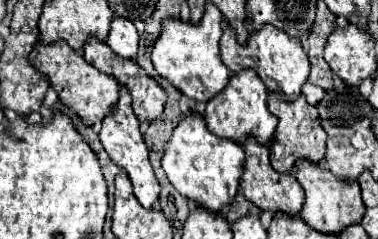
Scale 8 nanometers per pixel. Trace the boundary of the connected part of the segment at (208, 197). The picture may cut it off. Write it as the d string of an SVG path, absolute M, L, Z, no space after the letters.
M192 113L184 115L182 123L174 129L172 139L168 141L162 167L174 185L174 189L194 201L198 207L210 213L222 213L224 207L230 207L240 185L244 165L244 149L230 139L220 139L212 135L202 119L202 115Z

